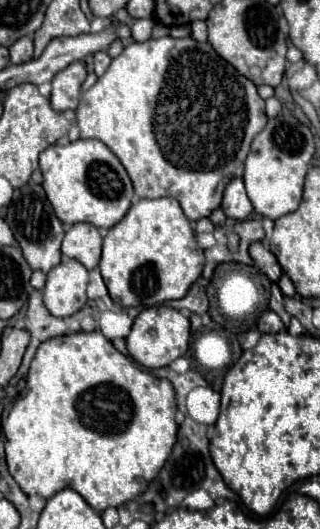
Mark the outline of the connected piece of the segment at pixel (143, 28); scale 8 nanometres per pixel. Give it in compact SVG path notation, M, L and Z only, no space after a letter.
M137 19L131 26L132 37L136 41L147 41L151 38L154 21L152 19Z

